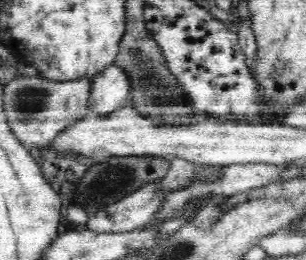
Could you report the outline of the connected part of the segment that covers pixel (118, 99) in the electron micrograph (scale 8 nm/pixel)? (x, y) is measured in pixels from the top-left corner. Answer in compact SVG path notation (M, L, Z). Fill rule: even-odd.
M113 64L100 75L93 76L92 94L89 95L90 112L97 115L112 114L119 108L132 106L131 102L131 81L127 72Z

